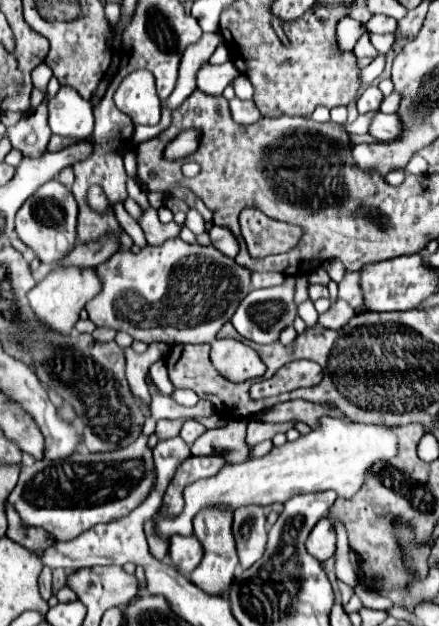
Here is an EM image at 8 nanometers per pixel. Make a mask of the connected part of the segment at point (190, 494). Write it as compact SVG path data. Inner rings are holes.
M321 417L319 425L311 433L301 435L297 441L287 441L281 447L273 447L265 457L249 459L237 465L225 465L215 477L189 485L183 491L183 513L173 519L157 519L157 533L161 533L161 537L171 537L177 533L191 535L191 521L195 513L211 505L237 509L243 505L259 503L263 507L269 507L275 501L285 503L287 499L299 493L315 493L327 489L335 491L341 499L349 499L363 487L367 471L377 461L395 457L397 451L397 435L387 425L353 423L335 417Z

